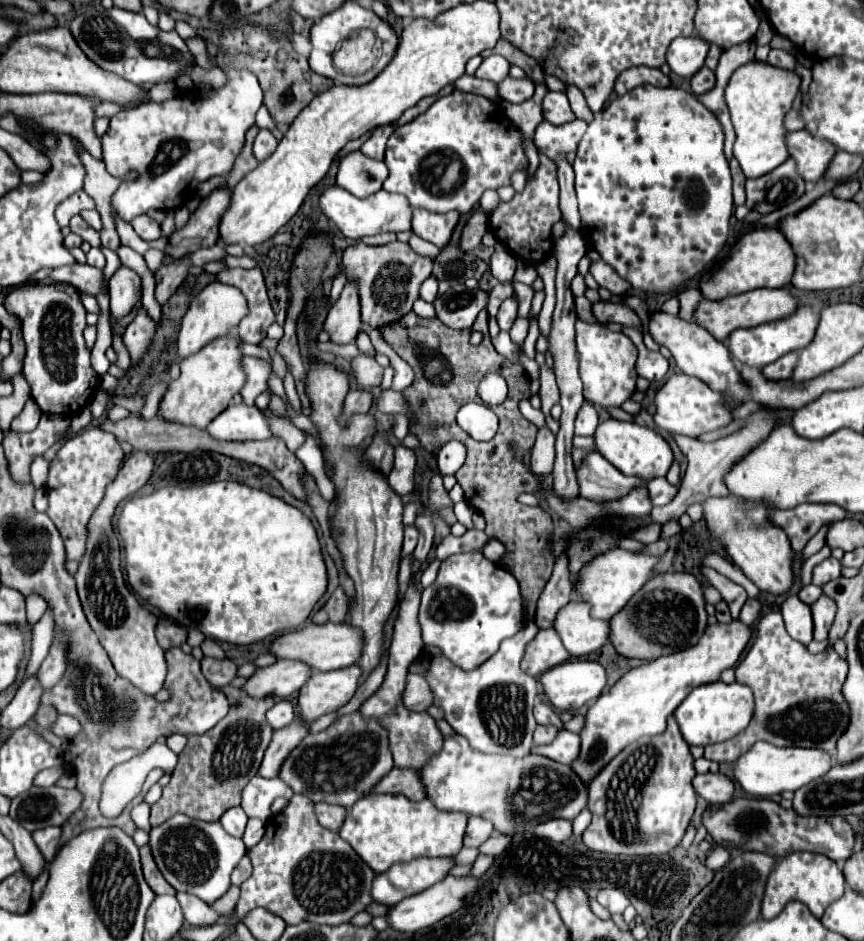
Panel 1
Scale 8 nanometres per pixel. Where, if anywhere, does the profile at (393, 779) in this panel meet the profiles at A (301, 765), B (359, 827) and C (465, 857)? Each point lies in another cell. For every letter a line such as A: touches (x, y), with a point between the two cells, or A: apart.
A: touches (381, 778)
B: touches (398, 794)
C: apart

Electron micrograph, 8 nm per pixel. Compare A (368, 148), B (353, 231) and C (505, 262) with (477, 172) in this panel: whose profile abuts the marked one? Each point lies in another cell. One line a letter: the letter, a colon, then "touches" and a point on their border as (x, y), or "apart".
A: touches (386, 143)
B: touches (399, 195)
C: apart

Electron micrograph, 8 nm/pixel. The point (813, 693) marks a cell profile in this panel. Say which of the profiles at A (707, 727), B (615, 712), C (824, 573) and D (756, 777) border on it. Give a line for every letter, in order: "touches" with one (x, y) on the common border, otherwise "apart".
A: touches (750, 717)
B: touches (738, 661)
C: apart
D: touches (781, 745)

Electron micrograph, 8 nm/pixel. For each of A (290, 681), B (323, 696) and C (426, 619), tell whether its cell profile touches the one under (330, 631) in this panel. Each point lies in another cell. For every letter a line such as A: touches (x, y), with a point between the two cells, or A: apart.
A: touches (299, 660)
B: touches (337, 668)
C: apart

